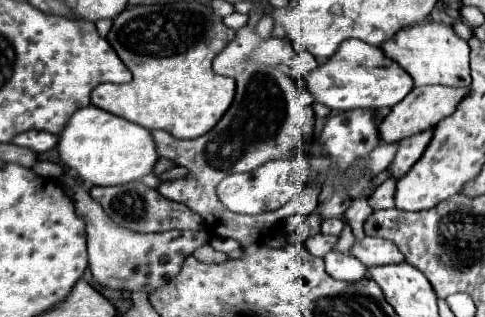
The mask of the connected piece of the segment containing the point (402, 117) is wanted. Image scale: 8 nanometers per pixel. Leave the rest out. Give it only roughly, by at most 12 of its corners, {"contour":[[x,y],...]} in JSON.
{"contour":[[414,88],[380,122],[386,144],[434,128],[468,90]]}

